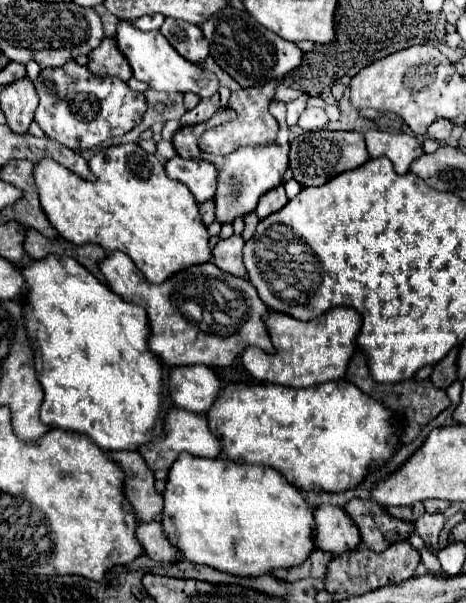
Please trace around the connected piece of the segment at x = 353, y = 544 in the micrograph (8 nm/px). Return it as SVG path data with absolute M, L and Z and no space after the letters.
M322 504L314 510L314 544L330 554L344 554L360 546L360 534L344 508Z

